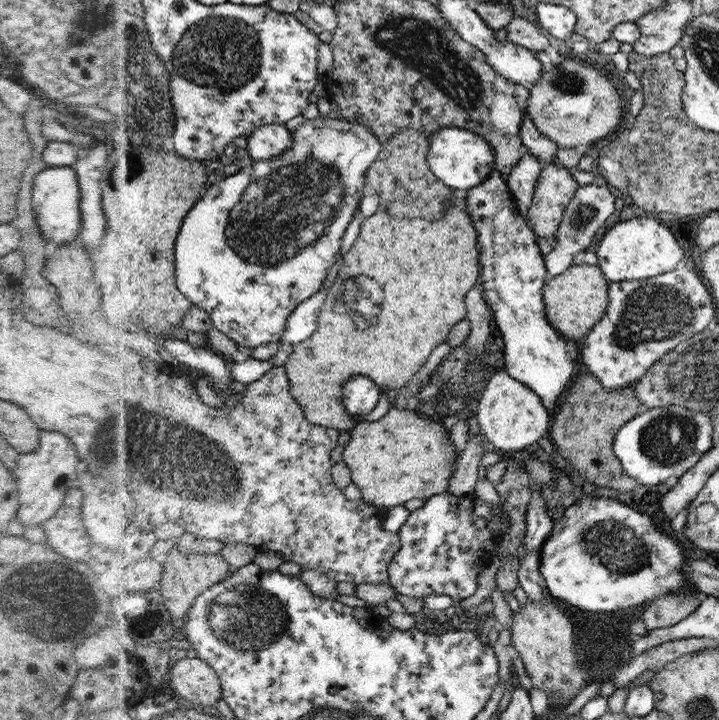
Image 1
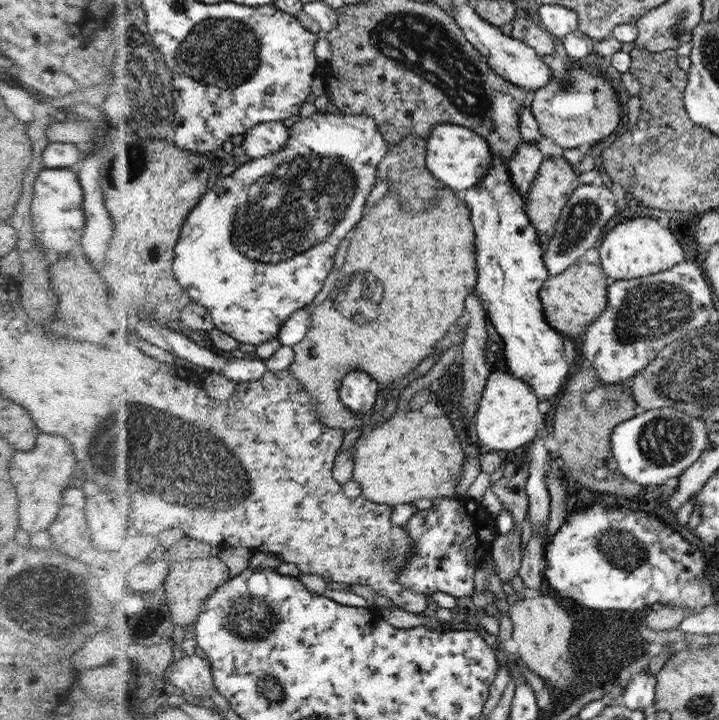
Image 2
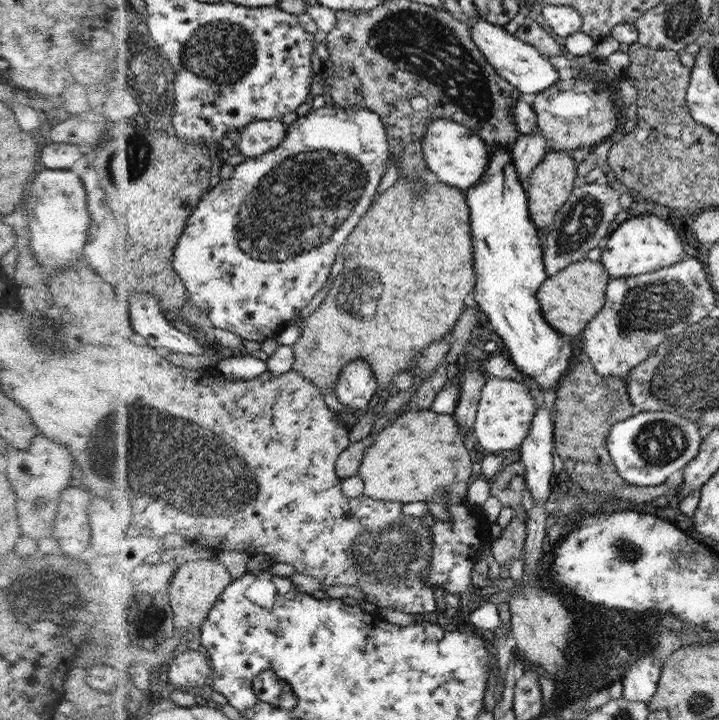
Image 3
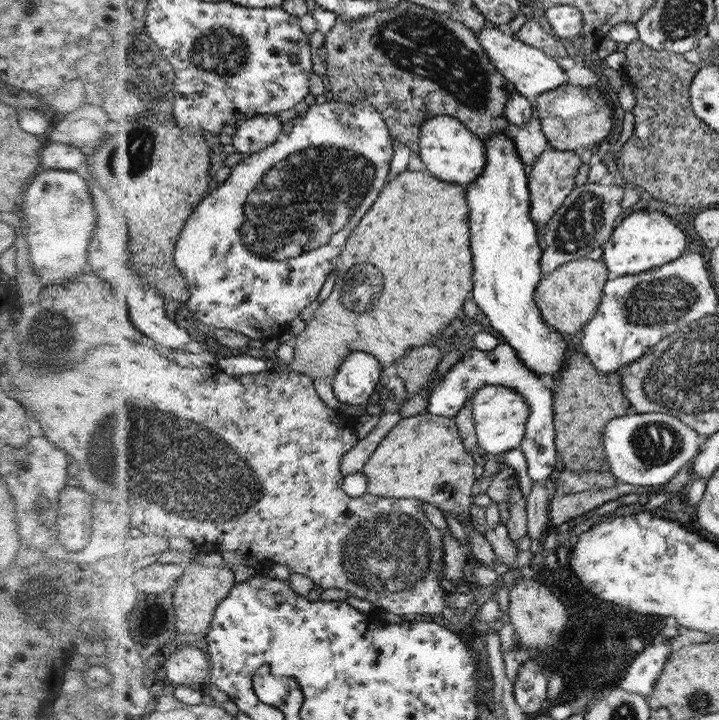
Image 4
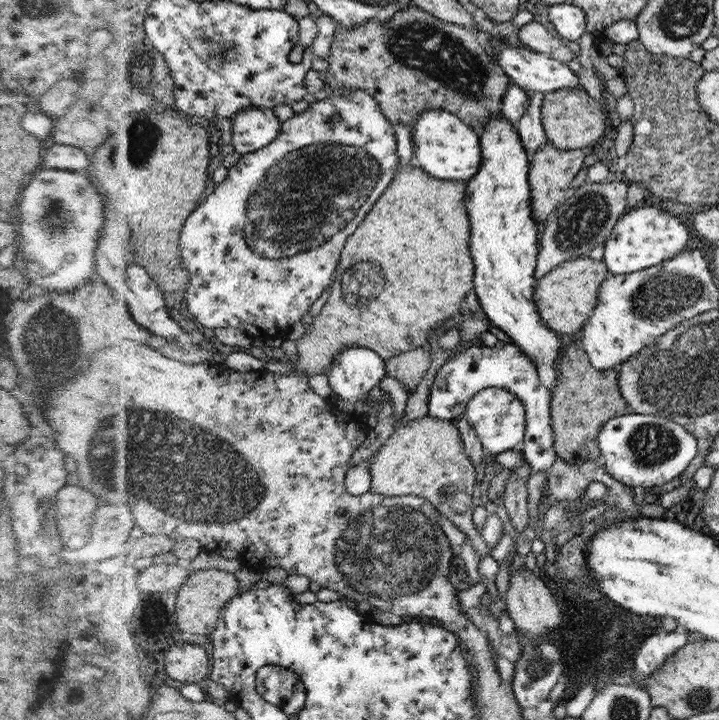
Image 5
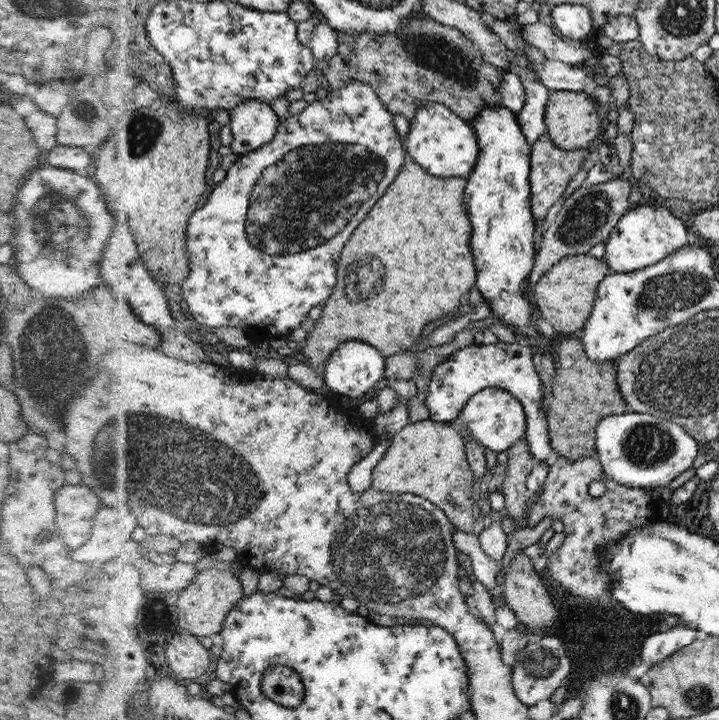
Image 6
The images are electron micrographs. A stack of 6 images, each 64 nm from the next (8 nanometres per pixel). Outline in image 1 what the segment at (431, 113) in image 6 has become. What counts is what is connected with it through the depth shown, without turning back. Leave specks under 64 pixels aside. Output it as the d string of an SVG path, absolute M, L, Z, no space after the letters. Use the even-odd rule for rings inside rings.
M456 127L442 128L431 136L427 162L435 176L454 190L468 191L482 184L496 168L495 152L487 139L476 135L474 131Z

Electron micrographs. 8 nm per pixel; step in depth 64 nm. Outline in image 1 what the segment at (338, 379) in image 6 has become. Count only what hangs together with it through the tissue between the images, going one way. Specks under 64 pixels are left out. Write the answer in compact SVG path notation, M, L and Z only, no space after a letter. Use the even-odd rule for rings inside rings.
M364 375L355 376L345 386L344 400L350 413L361 421L376 408L380 400L378 383Z

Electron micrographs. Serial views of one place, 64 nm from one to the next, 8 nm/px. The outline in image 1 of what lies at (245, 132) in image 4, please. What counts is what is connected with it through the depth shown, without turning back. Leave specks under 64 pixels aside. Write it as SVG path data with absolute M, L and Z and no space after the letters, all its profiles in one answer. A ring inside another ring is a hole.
M274 124L264 126L250 136L247 150L256 161L264 161L284 155L294 143L294 131L286 125Z

